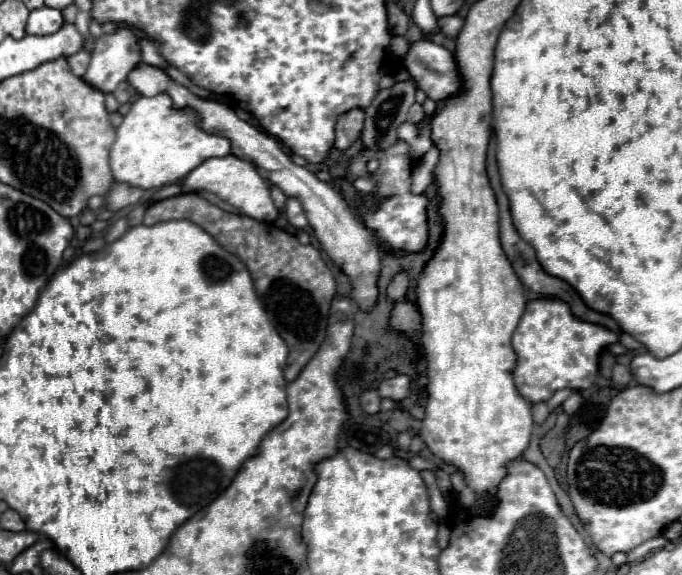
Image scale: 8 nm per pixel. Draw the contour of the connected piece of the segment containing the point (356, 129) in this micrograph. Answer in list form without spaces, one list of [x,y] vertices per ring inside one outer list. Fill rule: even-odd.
[[[353,109],[345,115],[339,117],[337,121],[337,139],[335,139],[335,147],[341,151],[347,151],[361,135],[363,129],[363,109]]]

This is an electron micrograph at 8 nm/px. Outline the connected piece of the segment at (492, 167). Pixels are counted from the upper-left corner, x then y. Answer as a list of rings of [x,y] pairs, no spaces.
[[[491,141],[491,147],[489,147],[487,171],[489,171],[491,187],[493,187],[493,191],[495,191],[495,195],[497,195],[497,201],[499,201],[499,209],[501,209],[501,213],[499,213],[499,217],[501,217],[501,245],[503,245],[503,249],[505,249],[505,253],[507,253],[507,257],[509,257],[511,265],[515,267],[515,271],[517,271],[517,275],[519,275],[521,283],[523,283],[525,287],[529,287],[531,291],[535,291],[535,293],[543,293],[543,295],[547,295],[547,297],[563,299],[563,301],[571,307],[571,313],[573,313],[577,319],[583,319],[583,321],[587,321],[587,323],[599,323],[601,327],[607,327],[607,329],[611,329],[611,331],[619,331],[619,325],[617,325],[617,323],[615,323],[609,315],[603,315],[603,313],[597,313],[597,311],[589,309],[589,307],[583,303],[583,299],[579,297],[579,293],[577,293],[571,285],[567,285],[565,281],[561,281],[561,279],[557,279],[557,277],[547,275],[547,273],[541,269],[541,265],[539,265],[539,261],[537,261],[537,257],[535,257],[533,247],[531,247],[529,243],[525,243],[525,241],[517,235],[517,231],[515,231],[515,227],[513,227],[513,223],[511,223],[511,215],[509,215],[509,203],[507,203],[507,197],[505,197],[505,193],[503,193],[503,189],[501,189],[501,183],[499,183],[497,161],[495,161],[495,141]]]

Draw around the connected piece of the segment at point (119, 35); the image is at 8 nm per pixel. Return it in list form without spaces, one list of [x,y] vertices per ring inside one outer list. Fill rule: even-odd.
[[[121,27],[117,33],[101,35],[95,41],[93,59],[83,75],[83,81],[101,93],[113,93],[139,61],[137,37],[127,27]]]

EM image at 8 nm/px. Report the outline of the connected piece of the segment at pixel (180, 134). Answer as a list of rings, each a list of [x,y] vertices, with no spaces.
[[[159,93],[155,97],[139,97],[133,103],[131,111],[125,115],[123,123],[117,129],[115,143],[109,151],[109,163],[111,163],[113,179],[117,183],[131,183],[131,187],[139,187],[139,189],[159,189],[163,185],[183,181],[189,171],[193,171],[199,163],[203,163],[203,159],[223,157],[231,151],[231,143],[225,137],[207,135],[205,131],[197,127],[197,119],[191,109],[177,111],[169,105],[171,105],[171,99],[165,93]]]

